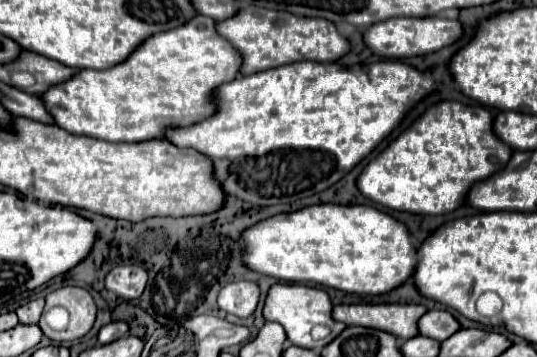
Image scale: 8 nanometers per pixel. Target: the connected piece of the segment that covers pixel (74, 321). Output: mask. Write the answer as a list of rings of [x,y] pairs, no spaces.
[[[62,287],[52,291],[46,297],[46,311],[52,307],[64,307],[70,313],[70,323],[64,331],[52,331],[48,325],[40,323],[44,335],[52,341],[74,341],[84,337],[92,329],[98,313],[92,295],[82,287]]]

